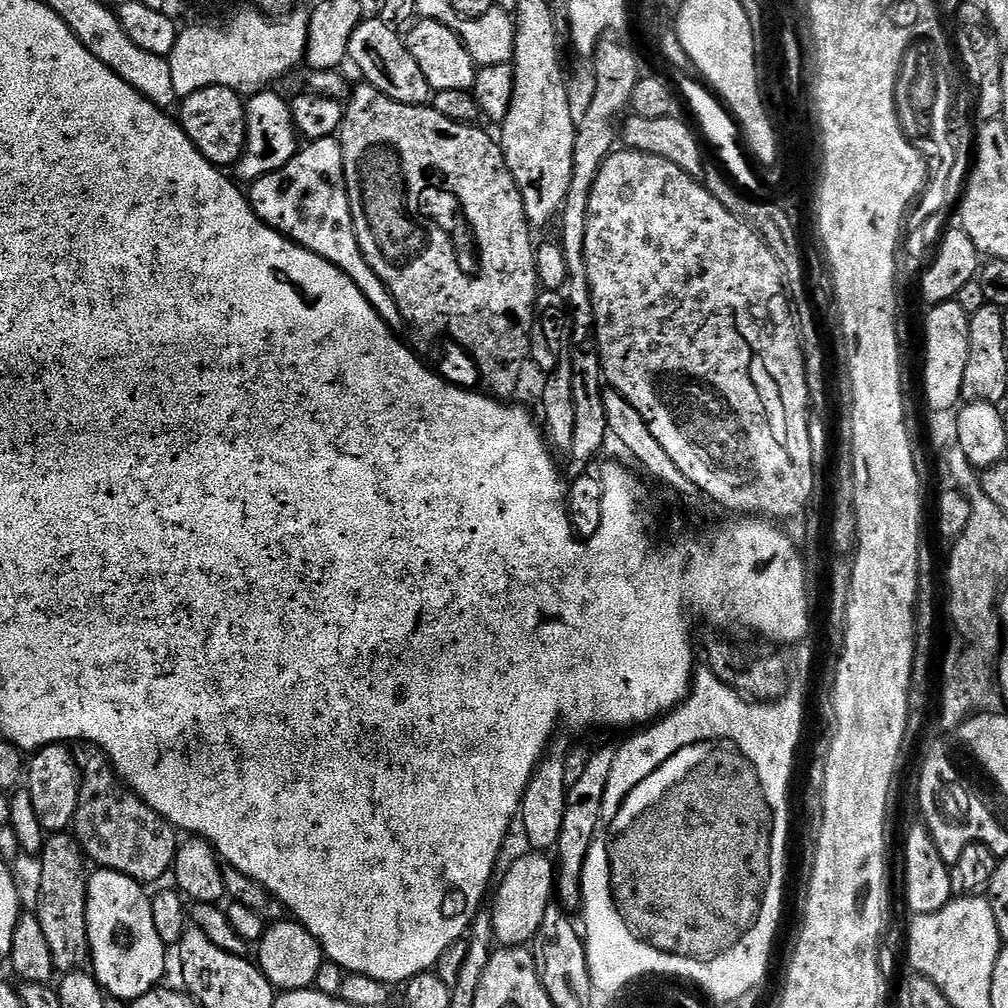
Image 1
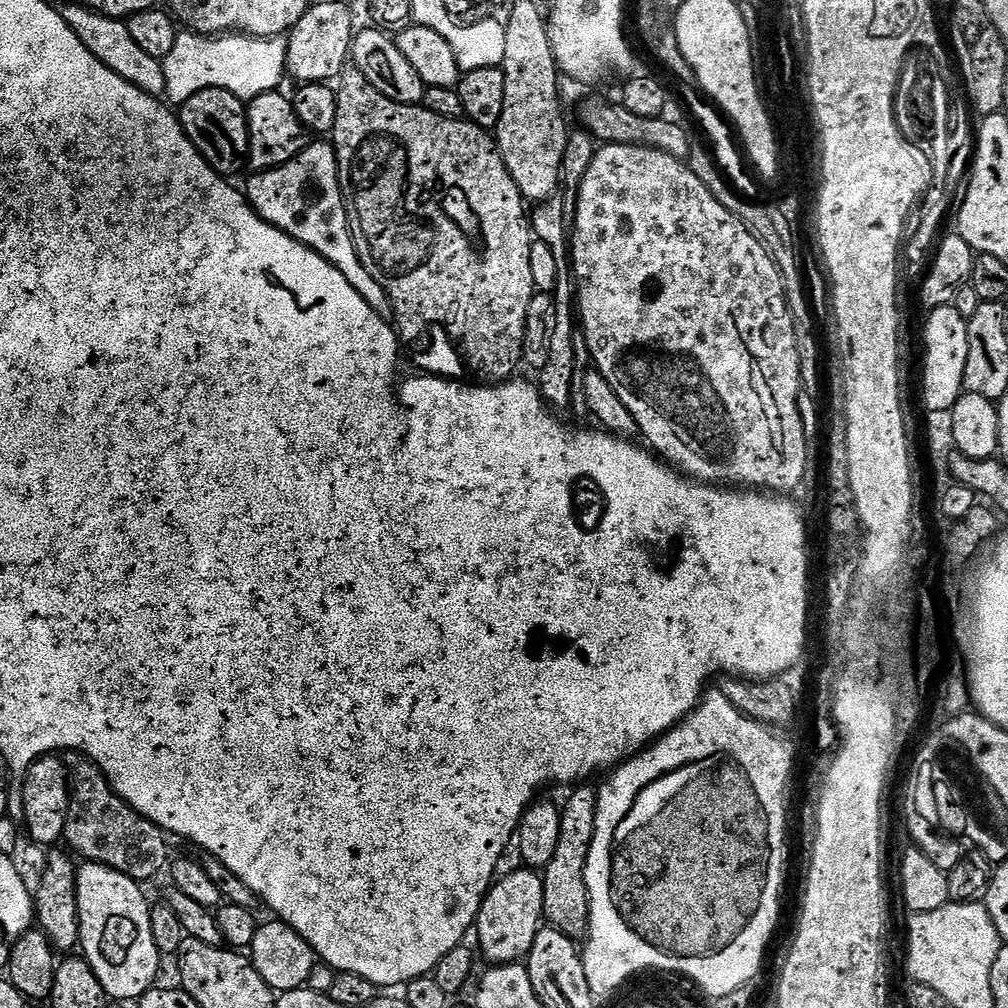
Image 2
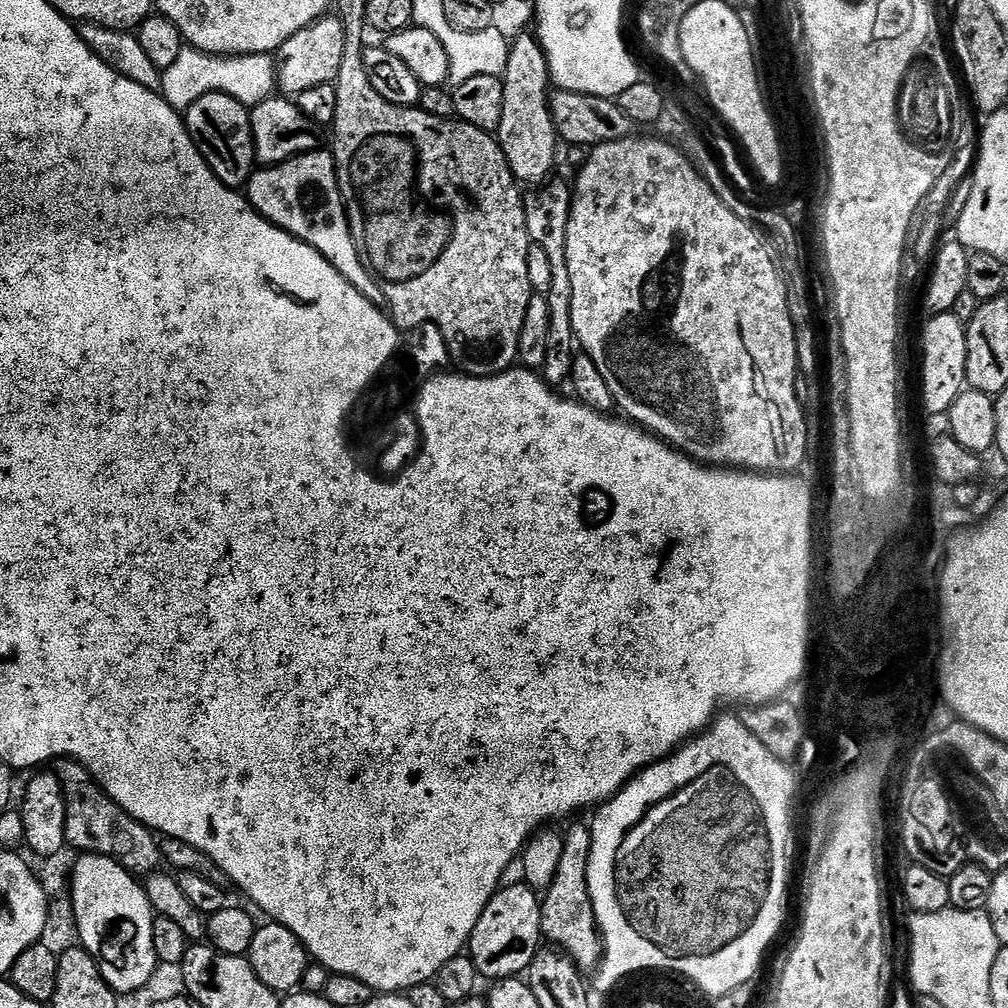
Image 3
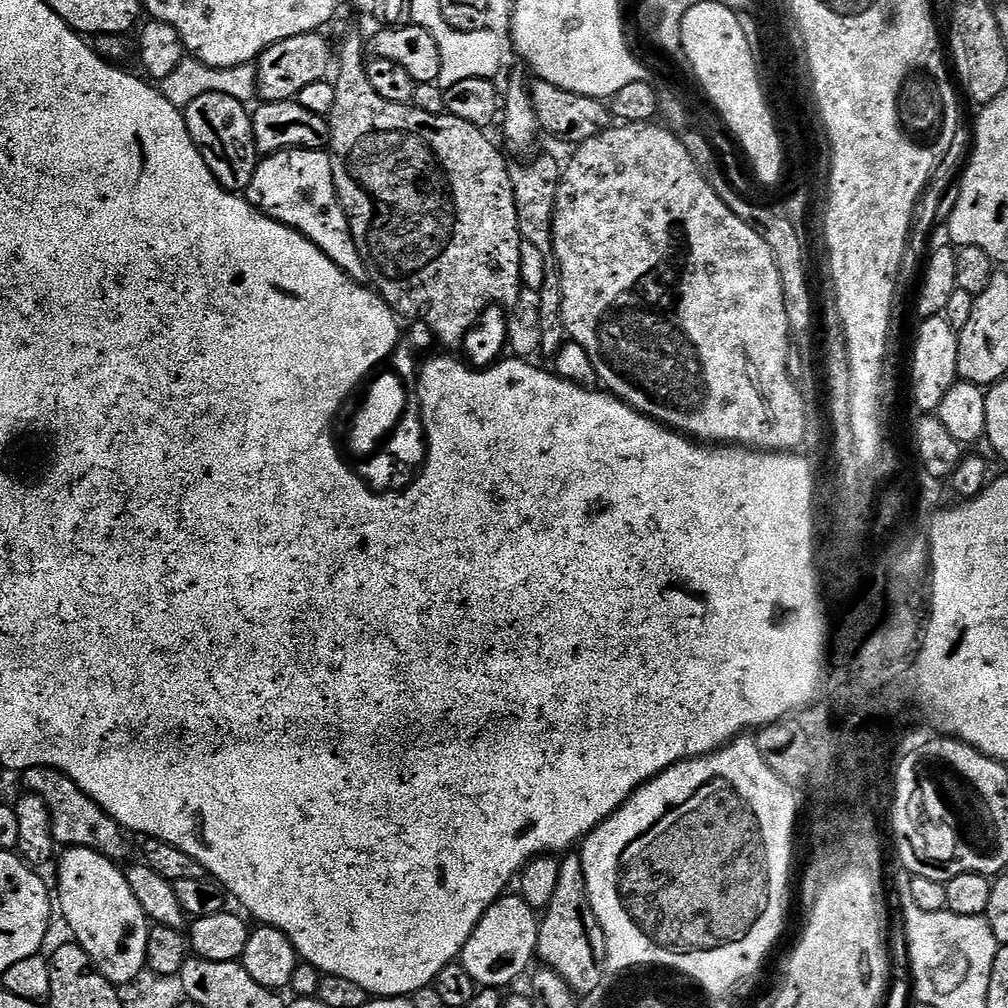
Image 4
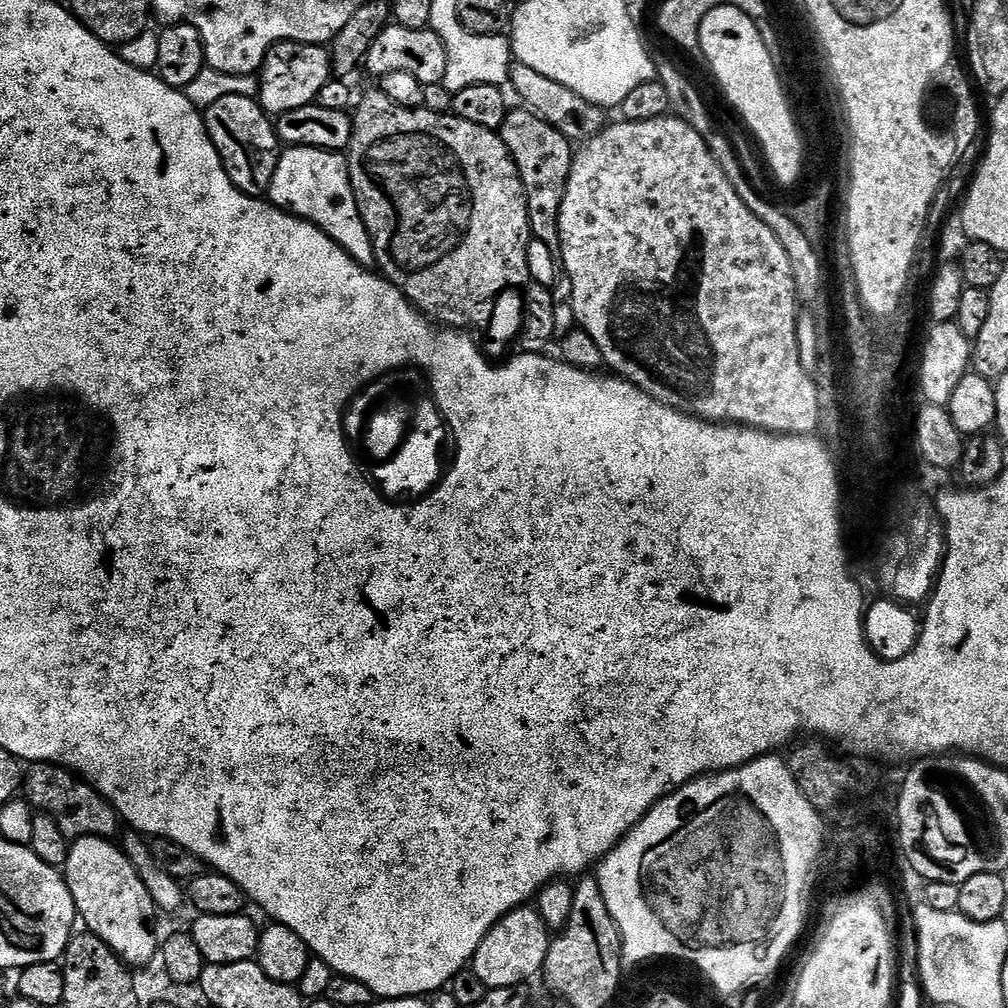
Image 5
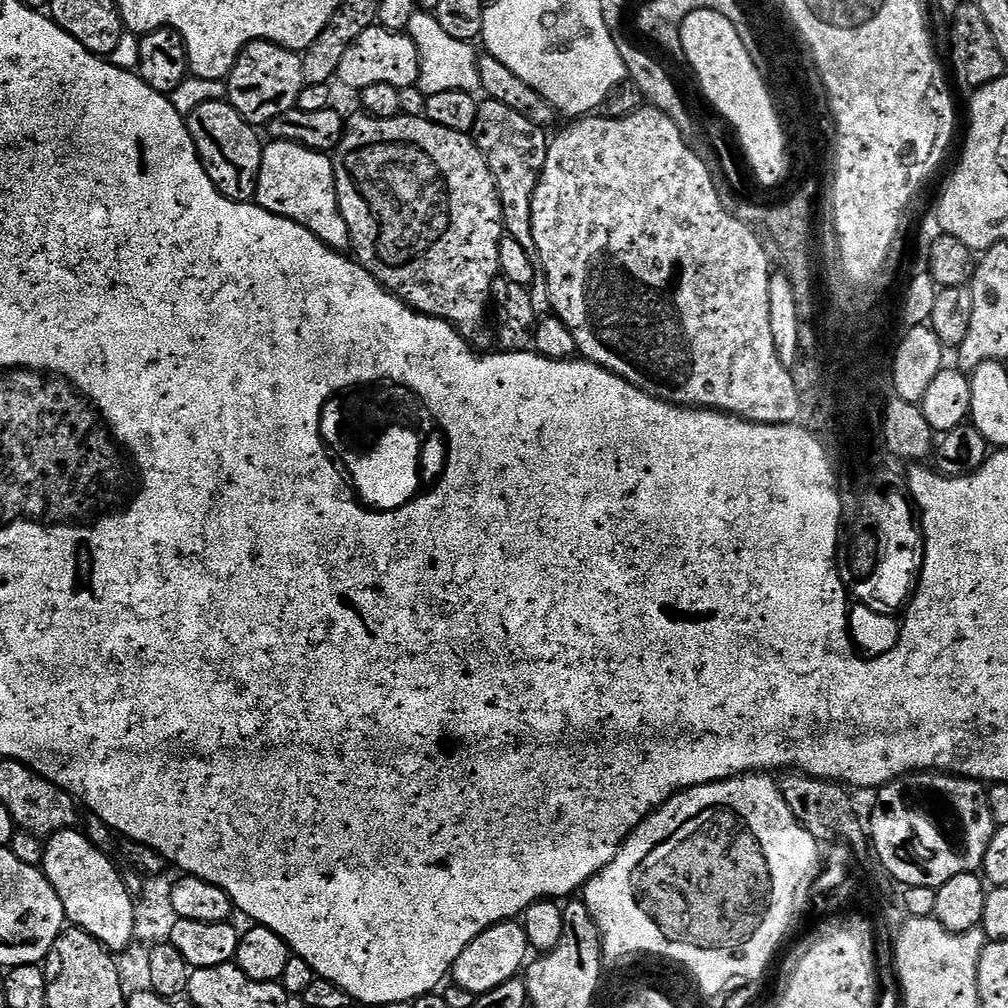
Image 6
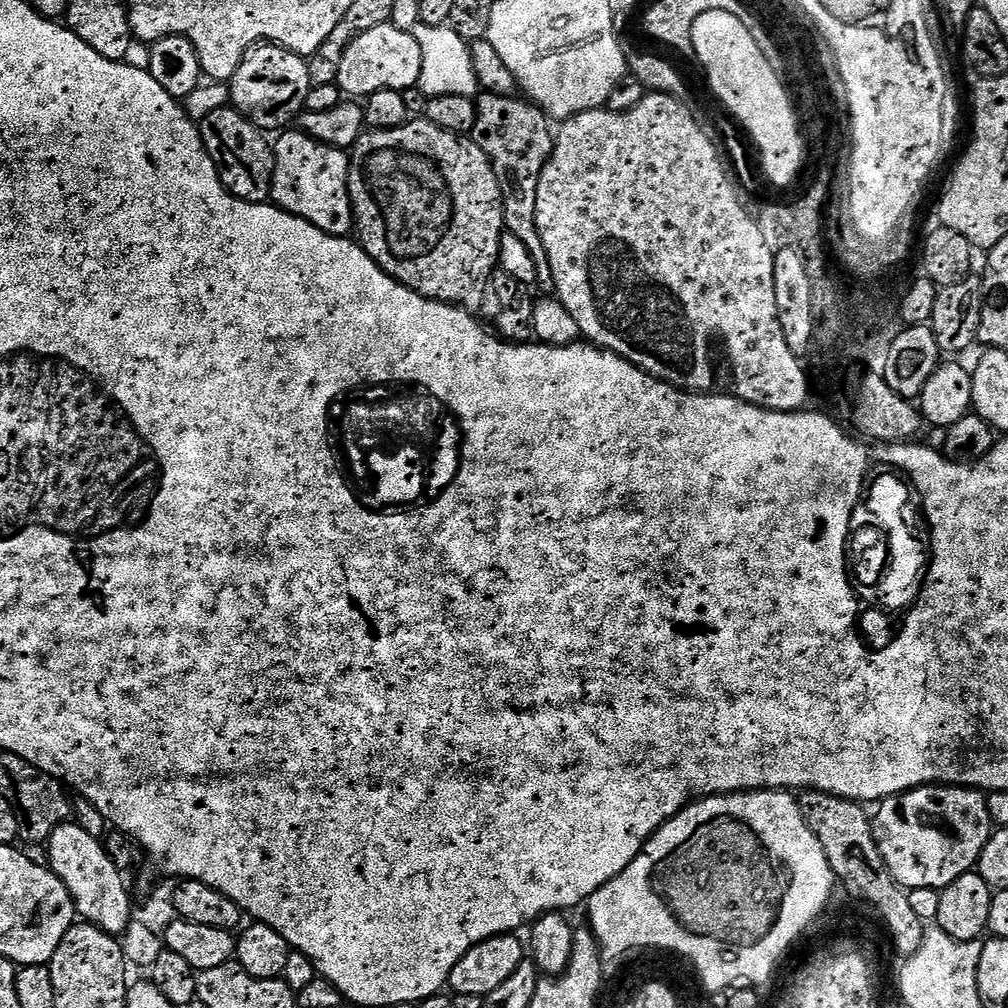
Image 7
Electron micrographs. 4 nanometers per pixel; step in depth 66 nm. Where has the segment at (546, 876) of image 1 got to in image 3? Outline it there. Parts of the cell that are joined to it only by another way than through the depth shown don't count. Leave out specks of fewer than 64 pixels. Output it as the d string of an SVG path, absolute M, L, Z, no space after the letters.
M523 882L501 887L482 910L466 945L477 973L488 982L510 980L527 973L542 944L540 935L541 897Z

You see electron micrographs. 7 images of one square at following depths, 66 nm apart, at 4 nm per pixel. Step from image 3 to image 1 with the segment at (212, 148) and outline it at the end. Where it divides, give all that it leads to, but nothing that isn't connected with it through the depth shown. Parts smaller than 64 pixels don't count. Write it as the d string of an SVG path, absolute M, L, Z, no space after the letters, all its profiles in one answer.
M224 85L210 86L208 89L198 90L182 100L179 105L180 116L178 123L184 132L194 142L211 164L224 170L235 165L244 152L246 142L246 118L244 117L245 101L241 93L228 89Z

